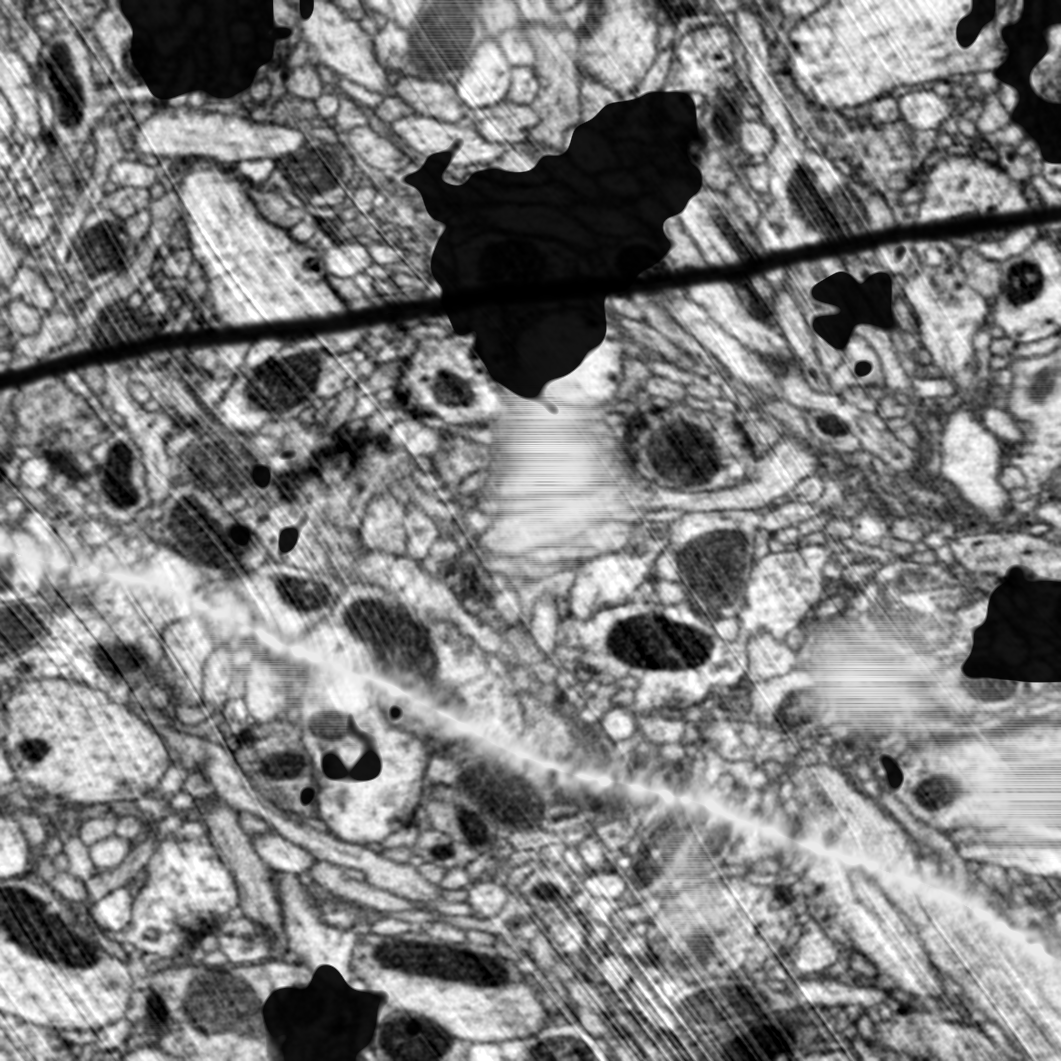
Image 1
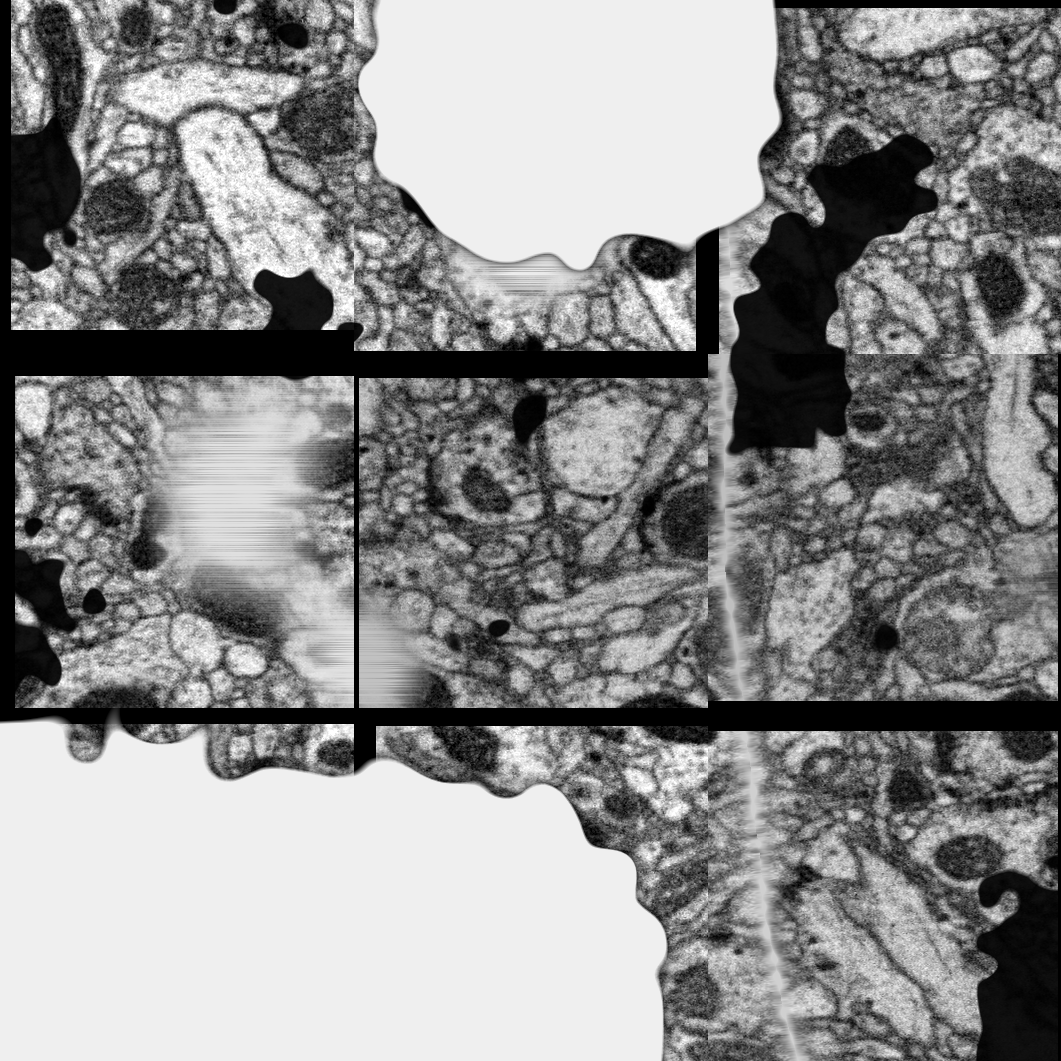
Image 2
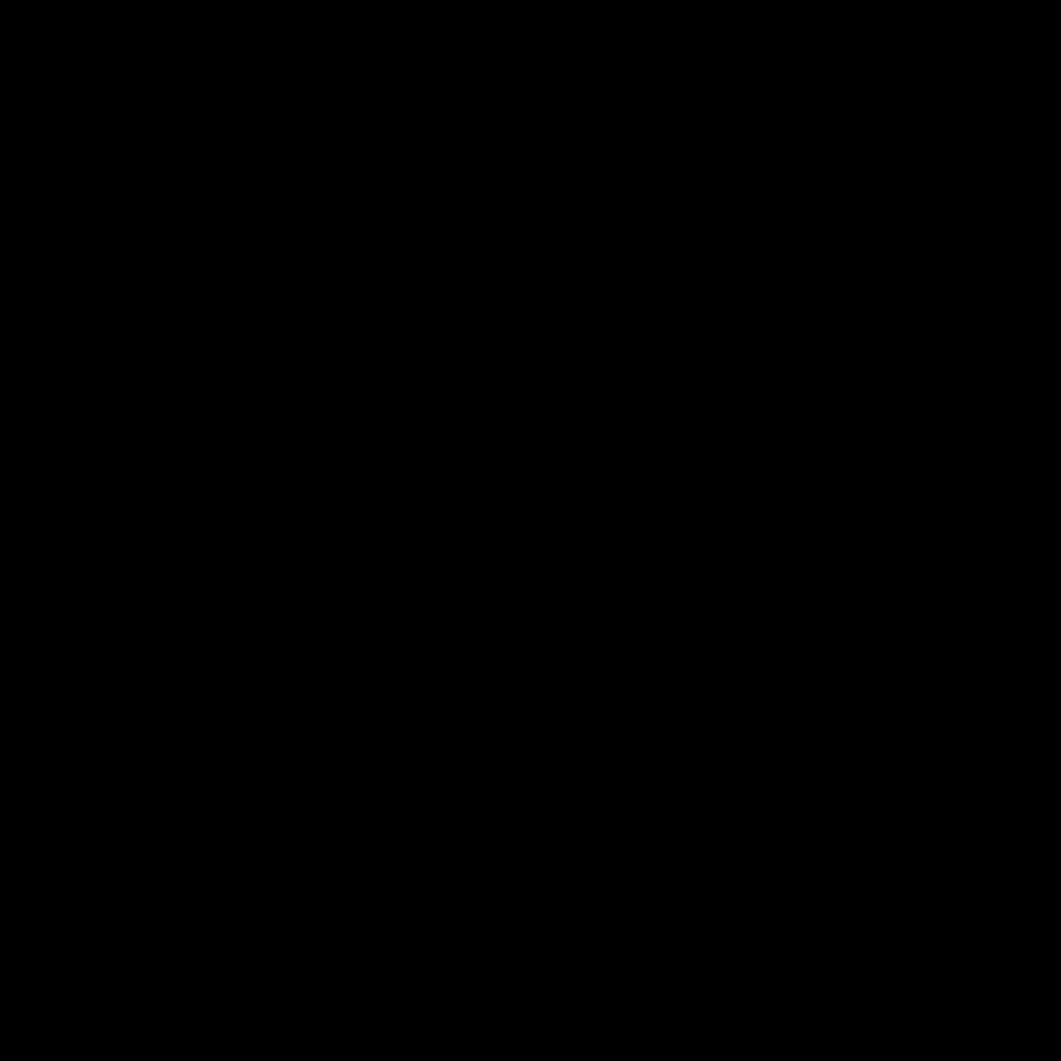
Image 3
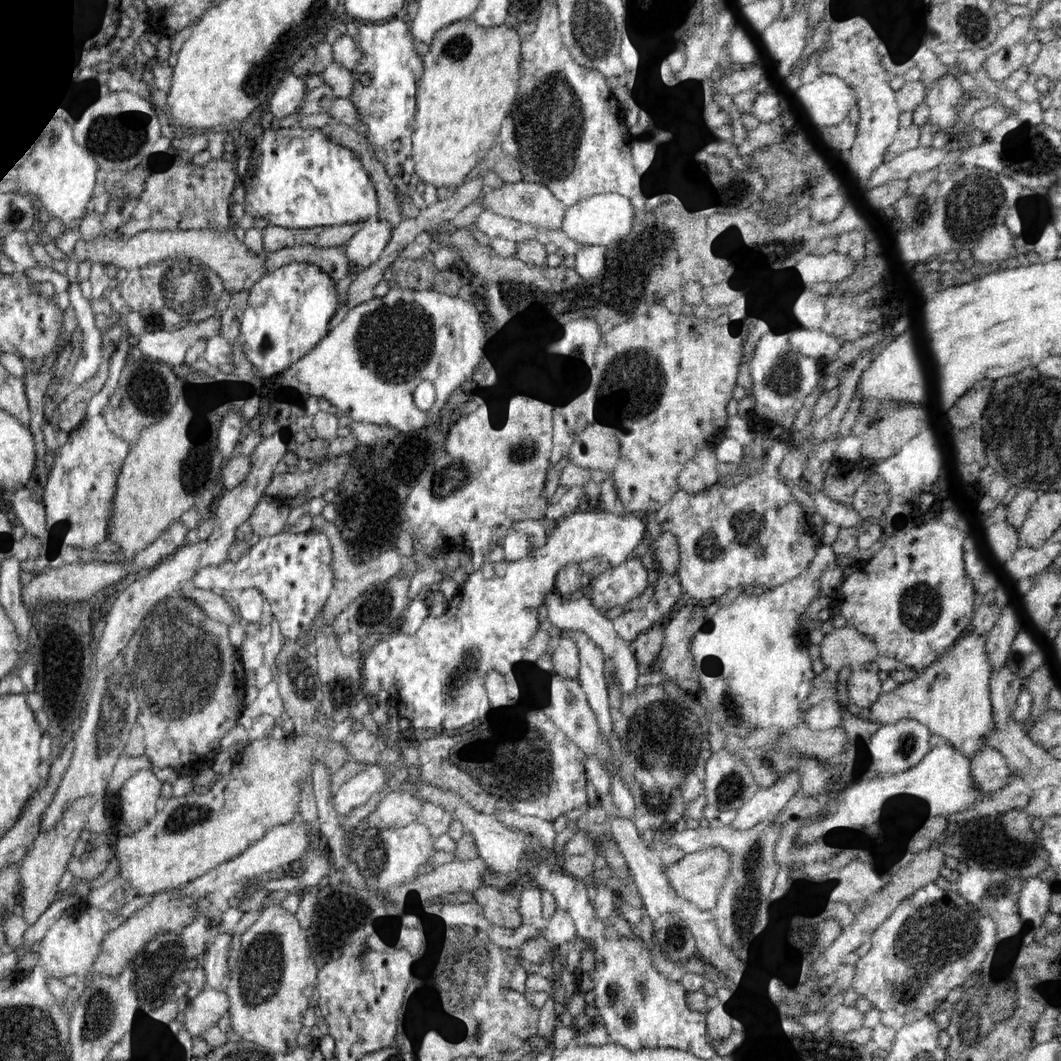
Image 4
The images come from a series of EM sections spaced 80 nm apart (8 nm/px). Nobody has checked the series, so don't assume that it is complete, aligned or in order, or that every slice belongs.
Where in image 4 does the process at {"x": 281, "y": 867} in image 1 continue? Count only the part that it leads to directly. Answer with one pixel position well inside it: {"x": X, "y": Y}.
{"x": 364, "y": 248}

